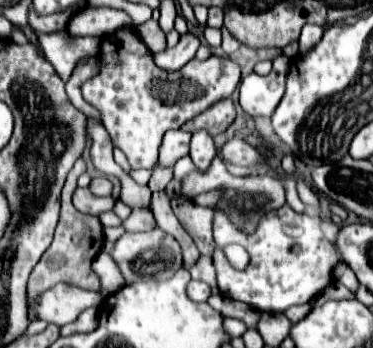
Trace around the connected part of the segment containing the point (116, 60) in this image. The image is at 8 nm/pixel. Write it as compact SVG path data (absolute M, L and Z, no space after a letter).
M130 27L116 29L110 37L104 37L98 57L102 61L100 73L82 83L82 95L102 113L102 125L112 145L126 155L132 169L154 167L158 147L168 129L182 127L210 105L230 97L240 83L240 67L228 57L216 55L204 61L192 59L178 71L162 71L154 63L150 49Z

